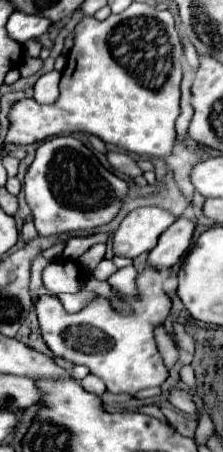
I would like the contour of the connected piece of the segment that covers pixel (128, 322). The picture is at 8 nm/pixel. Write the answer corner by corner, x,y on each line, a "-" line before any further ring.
146,268
144,274
138,276
140,298
120,296
126,304
134,308
132,316
118,314
102,296
98,296
94,302
90,302
84,310
76,314
68,314
56,296
40,296
36,304
36,314
46,346
58,358
88,366
92,374
104,380
106,390
114,394
134,396
142,388
162,386
168,378
168,368
158,354
154,326
166,320
172,306
168,294
164,292
164,280
168,278
168,274
170,270

